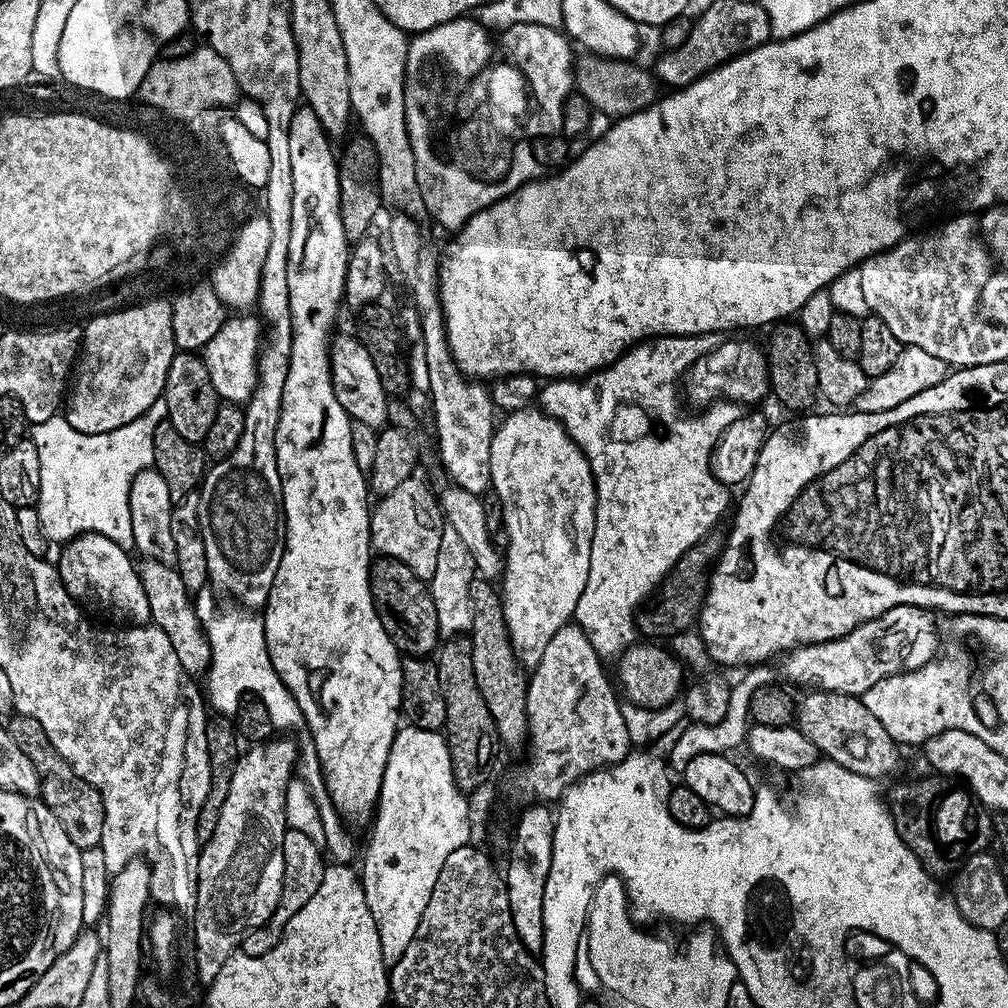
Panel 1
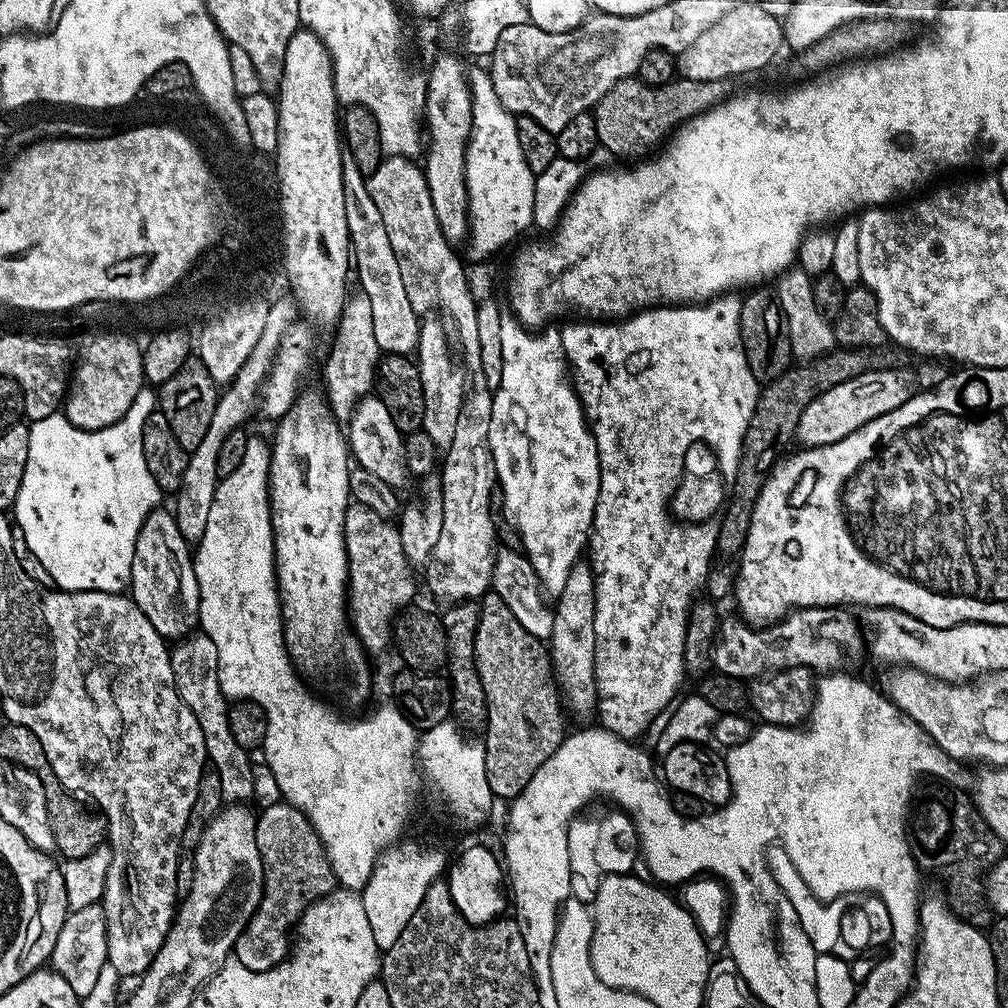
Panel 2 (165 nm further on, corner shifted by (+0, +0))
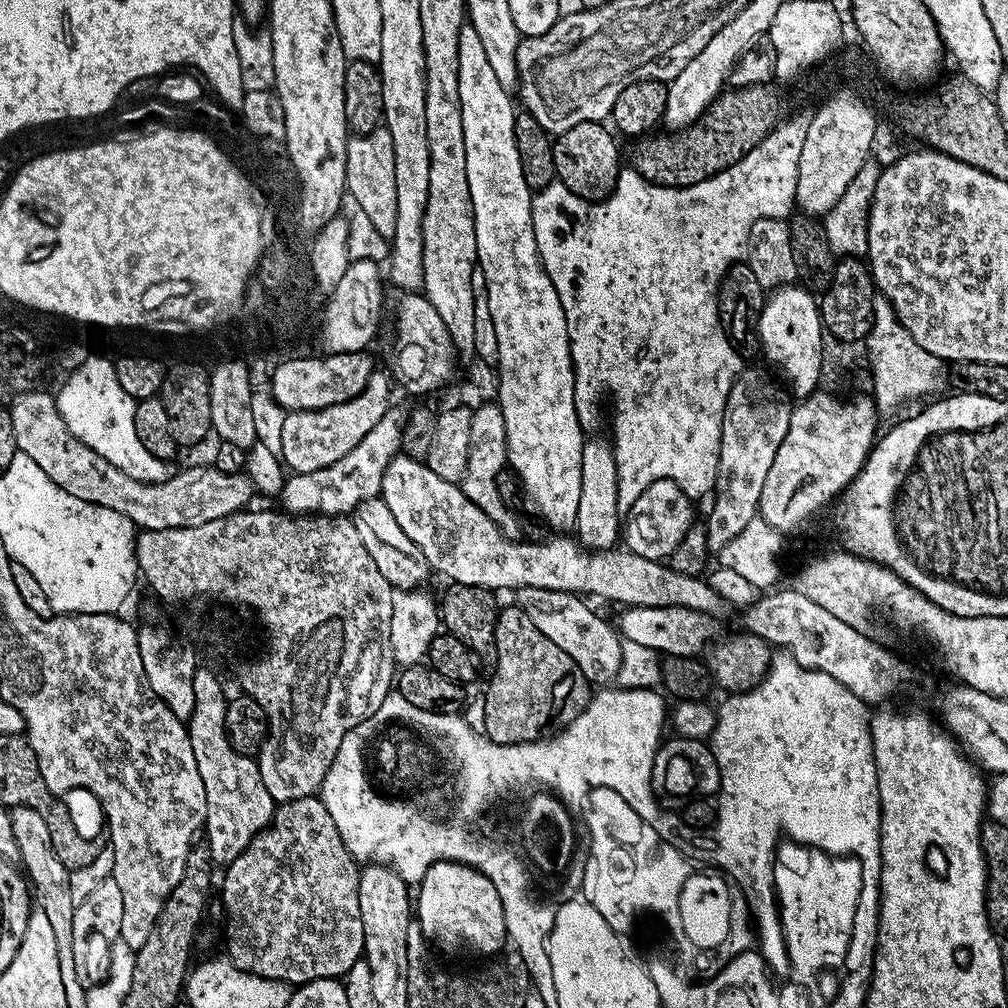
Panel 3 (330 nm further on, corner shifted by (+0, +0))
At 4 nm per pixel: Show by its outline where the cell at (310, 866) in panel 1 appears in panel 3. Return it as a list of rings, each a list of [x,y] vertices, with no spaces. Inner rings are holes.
[[[307,796],[301,800],[295,800],[289,804],[281,804],[273,811],[272,822],[267,828],[263,828],[257,836],[250,842],[250,846],[246,846],[246,850],[242,854],[238,854],[238,858],[234,858],[234,862],[227,865],[223,869],[224,872],[224,940],[228,943],[228,952],[226,952],[227,959],[232,961],[232,965],[238,970],[249,972],[255,976],[261,976],[264,980],[280,980],[283,984],[289,986],[299,986],[308,984],[312,980],[335,980],[337,978],[344,978],[350,968],[356,962],[362,959],[364,955],[364,931],[362,930],[362,910],[358,906],[358,886],[360,885],[361,869],[358,867],[358,862],[346,850],[346,846],[342,842],[342,834],[338,834],[338,826],[334,826],[334,818],[330,818],[330,810],[326,810],[326,806],[316,796]]]

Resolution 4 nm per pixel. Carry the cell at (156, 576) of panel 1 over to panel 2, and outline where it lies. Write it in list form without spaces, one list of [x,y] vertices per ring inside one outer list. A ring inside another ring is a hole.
[[[192,634],[175,641],[170,655],[176,689],[182,702],[190,706],[190,714],[198,718],[198,726],[202,726],[202,738],[206,742],[210,768],[218,782],[222,782],[225,801],[251,801],[251,796],[256,792],[256,776],[248,761],[249,749],[238,746],[238,742],[234,742],[234,734],[230,734],[230,704],[222,694],[222,686],[218,686],[218,646],[214,646],[214,642],[210,642],[206,635]]]

